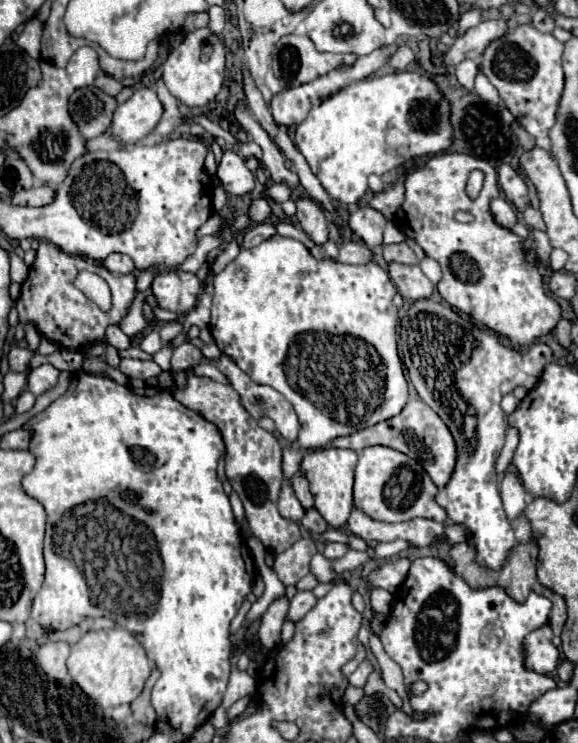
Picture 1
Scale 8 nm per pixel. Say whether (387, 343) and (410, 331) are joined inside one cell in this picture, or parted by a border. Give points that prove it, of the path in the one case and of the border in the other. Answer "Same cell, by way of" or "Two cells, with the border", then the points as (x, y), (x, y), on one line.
Two cells, with the border (400, 316), (398, 329), (399, 353), (402, 359), (402, 363), (404, 364), (405, 374), (407, 374), (410, 386)

